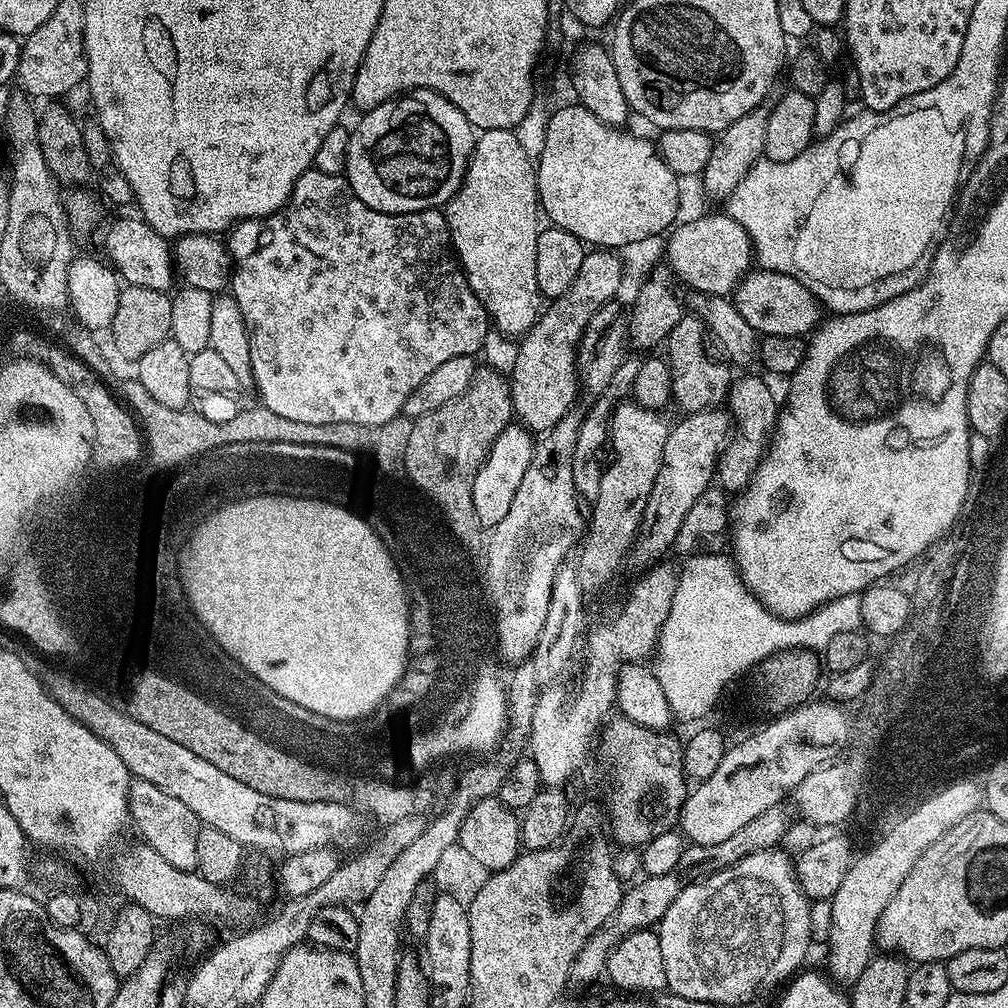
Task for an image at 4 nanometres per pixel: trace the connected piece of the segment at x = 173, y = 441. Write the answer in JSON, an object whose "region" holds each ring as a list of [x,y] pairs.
{"region":[[[129,378],[125,382],[124,396],[127,407],[134,413],[142,429],[143,439],[152,436],[152,452],[156,452],[156,464],[175,464],[179,469],[186,465],[187,460],[192,460],[203,452],[212,452],[215,448],[223,449],[226,446],[226,430],[232,428],[234,415],[219,424],[202,418],[195,410],[189,410],[186,414],[182,414],[182,410],[174,410],[174,414],[170,414],[170,406],[162,406],[162,402],[150,398],[146,386],[142,386],[142,382],[135,378]]]}

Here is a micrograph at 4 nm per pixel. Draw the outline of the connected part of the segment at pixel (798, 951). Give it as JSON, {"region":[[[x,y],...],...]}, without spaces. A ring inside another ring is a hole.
{"region":[[[783,850],[754,852],[735,860],[729,868],[697,881],[697,884],[685,883],[658,925],[667,991],[684,998],[701,999],[713,1006],[744,1004],[754,999],[760,988],[779,980],[787,981],[801,967],[799,964],[810,948],[810,900],[796,880],[789,853]]]}

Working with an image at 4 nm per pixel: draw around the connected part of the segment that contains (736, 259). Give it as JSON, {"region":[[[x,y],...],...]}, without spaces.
{"region":[[[727,214],[700,216],[685,224],[677,223],[668,238],[667,267],[671,268],[681,285],[684,283],[686,287],[693,288],[691,291],[696,294],[731,297],[741,278],[748,275],[754,264],[754,253],[746,230],[742,230],[742,226]]]}

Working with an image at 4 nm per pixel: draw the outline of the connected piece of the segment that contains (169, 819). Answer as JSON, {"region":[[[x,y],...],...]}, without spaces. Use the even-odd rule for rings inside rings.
{"region":[[[133,779],[128,786],[128,814],[134,828],[136,824],[140,831],[139,839],[158,850],[158,854],[162,854],[162,858],[166,858],[170,866],[178,866],[178,870],[187,872],[196,871],[198,834],[202,825],[190,806],[178,802],[178,798],[166,794],[166,790],[158,790],[154,782]]]}

